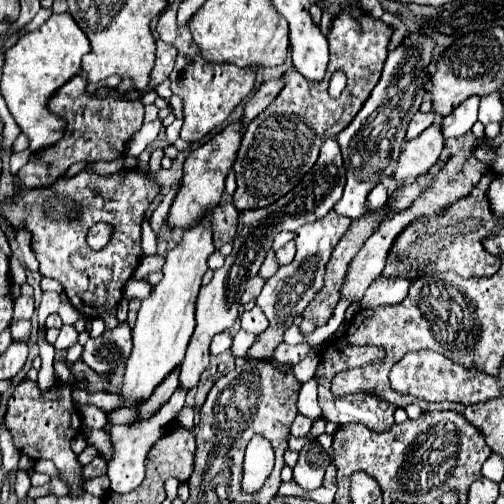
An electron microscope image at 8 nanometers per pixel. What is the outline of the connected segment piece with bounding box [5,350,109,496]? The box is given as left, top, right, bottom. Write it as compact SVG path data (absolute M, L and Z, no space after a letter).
M57 350L55 352L55 358L63 360L69 366L73 380L71 382L55 380L55 384L49 390L39 390L37 382L25 378L23 382L17 384L17 388L13 390L13 394L9 398L9 406L7 406L7 414L5 414L5 424L11 430L15 446L17 446L17 450L21 454L27 454L33 460L41 460L43 458L43 460L55 462L55 466L59 470L59 478L71 490L69 494L71 496L79 496L79 494L85 494L83 484L87 480L83 476L83 466L79 462L79 456L71 450L71 440L79 434L79 426L81 426L79 412L73 406L71 392L75 388L83 388L89 394L93 394L93 392L105 392L109 388L109 374L105 376L105 374L93 372L83 360L77 360L73 364L69 364L65 360L65 356L67 356L67 350Z

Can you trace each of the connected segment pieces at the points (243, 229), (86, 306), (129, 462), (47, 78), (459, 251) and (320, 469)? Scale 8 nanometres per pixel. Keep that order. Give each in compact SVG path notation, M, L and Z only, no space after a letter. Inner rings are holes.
M329 138L321 146L317 164L303 176L303 180L301 180L301 184L297 184L297 188L293 188L289 194L285 194L281 200L273 202L267 208L253 208L253 210L241 212L239 232L233 240L231 254L225 258L225 264L219 270L215 270L213 280L207 286L203 286L197 296L197 326L195 326L193 338L189 342L185 360L181 364L181 376L179 376L183 388L191 390L193 386L197 386L201 372L209 366L209 358L211 358L209 344L211 344L213 336L219 332L225 332L227 328L231 328L235 324L235 320L239 316L239 296L245 290L245 284L249 282L249 278L257 276L275 236L281 230L295 232L297 228L325 216L339 202L343 188L345 188L343 158L337 148L337 142Z
M129 170L127 174L113 174L109 178L79 172L69 180L57 180L45 190L29 192L23 188L13 196L13 200L1 206L1 214L13 228L23 226L33 234L39 272L63 284L73 308L89 318L99 316L105 320L107 328L113 328L119 324L115 310L121 300L123 286L141 260L141 220L157 194L157 182L141 170ZM99 220L113 224L115 234L105 250L95 252L89 248L85 236Z
M177 388L173 392L171 400L155 416L151 416L149 420L141 420L135 426L111 426L111 444L113 444L113 450L115 452L113 452L111 462L109 462L109 466L113 470L107 468L107 476L111 480L111 490L113 492L125 494L125 492L135 490L143 482L143 478L145 478L145 456L147 456L149 448L163 436L165 426L169 422L173 422L173 418L179 414L179 410L185 404L185 396L187 396L187 390Z
M69 12L53 14L41 28L21 36L17 44L13 44L5 52L3 60L3 78L1 78L1 94L7 102L9 112L15 122L29 138L29 150L37 152L41 148L53 146L65 132L65 120L53 116L47 110L47 100L53 96L57 88L61 88L71 76L81 72L81 58L89 52L89 40L75 24Z
M487 172L481 176L481 180L471 188L471 192L463 198L459 198L455 204L445 208L441 214L427 218L421 216L413 220L393 242L387 264L383 270L385 278L399 276L407 280L417 280L427 274L437 272L457 272L461 278L473 278L473 276L493 276L499 270L499 258L489 254L485 246L481 244L483 238L493 236L499 230L499 218L493 214L491 204L487 200L489 184L495 180L495 172Z
M317 440L309 442L299 452L299 460L293 468L293 478L301 488L315 490L321 486L329 464L331 464L331 458L325 452L325 448Z

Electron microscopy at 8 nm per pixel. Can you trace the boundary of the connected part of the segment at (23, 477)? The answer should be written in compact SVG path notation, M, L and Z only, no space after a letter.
M19 470L19 472L17 472L17 476L15 476L15 494L19 496L19 500L23 500L23 496L27 494L27 490L29 490L29 486L31 486L29 480L31 480L31 478L29 478L29 472L27 472L27 470Z

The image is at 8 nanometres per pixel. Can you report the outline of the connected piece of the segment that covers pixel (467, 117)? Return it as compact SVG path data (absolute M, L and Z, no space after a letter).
M477 96L465 100L465 104L455 108L449 116L445 116L441 120L441 134L445 138L459 138L459 136L467 134L473 128L473 124L477 122L477 108L479 108Z

